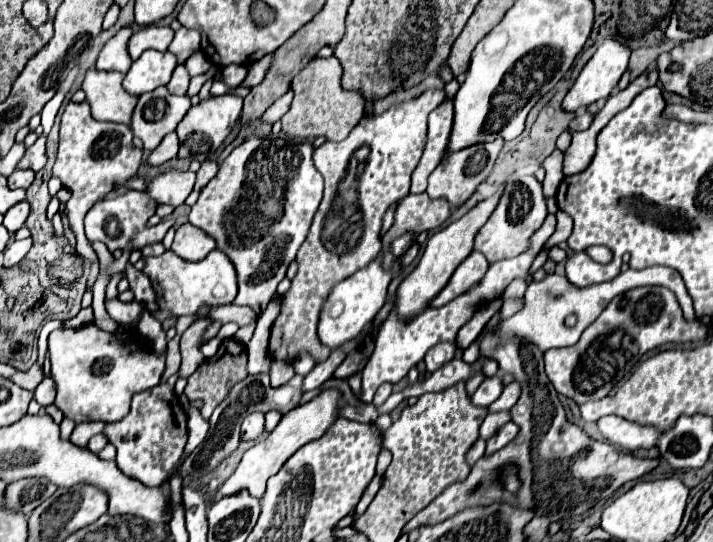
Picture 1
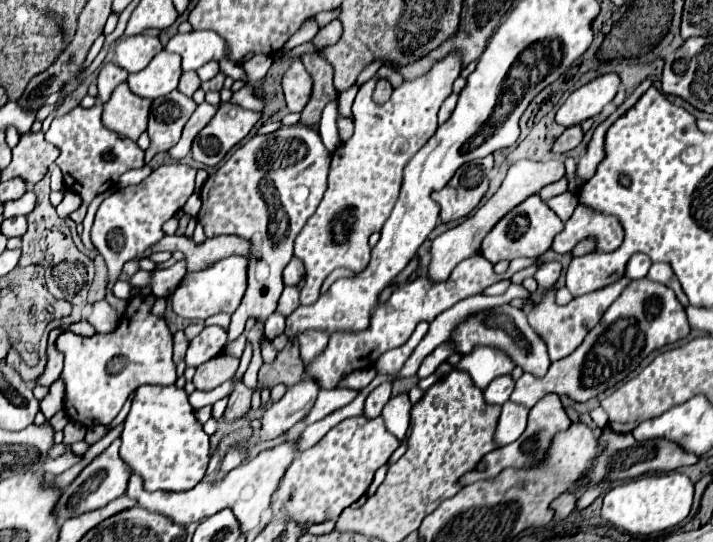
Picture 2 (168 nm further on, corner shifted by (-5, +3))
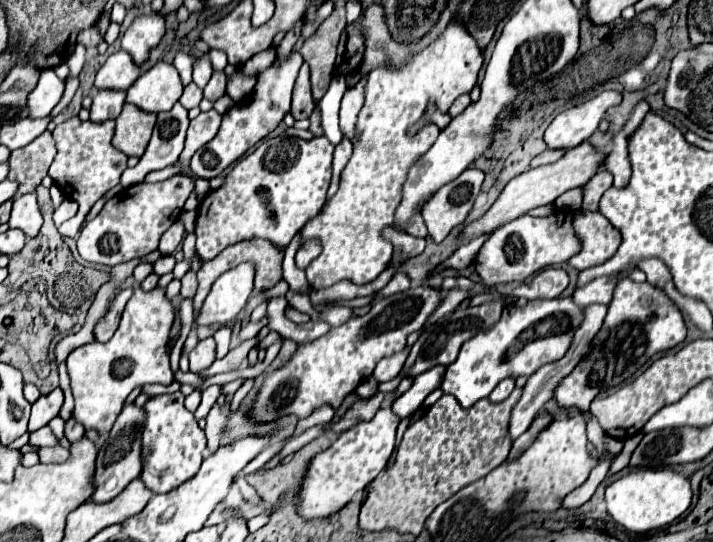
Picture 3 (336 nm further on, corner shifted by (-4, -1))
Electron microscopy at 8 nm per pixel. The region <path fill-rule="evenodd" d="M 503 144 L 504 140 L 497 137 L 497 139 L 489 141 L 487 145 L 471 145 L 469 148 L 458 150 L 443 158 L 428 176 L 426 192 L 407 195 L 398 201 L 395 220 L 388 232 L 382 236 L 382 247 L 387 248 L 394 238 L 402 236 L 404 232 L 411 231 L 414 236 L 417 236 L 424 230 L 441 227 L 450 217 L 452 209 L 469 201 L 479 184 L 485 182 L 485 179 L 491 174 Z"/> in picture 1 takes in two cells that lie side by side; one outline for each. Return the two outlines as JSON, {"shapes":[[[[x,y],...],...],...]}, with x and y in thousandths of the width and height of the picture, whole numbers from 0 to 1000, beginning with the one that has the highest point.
{"shapes":[[[[697,253],[697,256],[686,260],[683,268],[661,268],[658,273],[642,277],[621,292],[600,325],[599,360],[606,367],[627,369],[634,386],[652,376],[669,351],[672,339],[680,336],[680,330],[689,321],[705,266],[707,258]]],[[[597,354],[576,358],[558,371],[553,410],[548,421],[536,435],[536,456],[567,428],[579,428],[585,435],[592,426],[612,423],[628,406],[634,384],[627,369],[620,365],[606,367]]]]}

